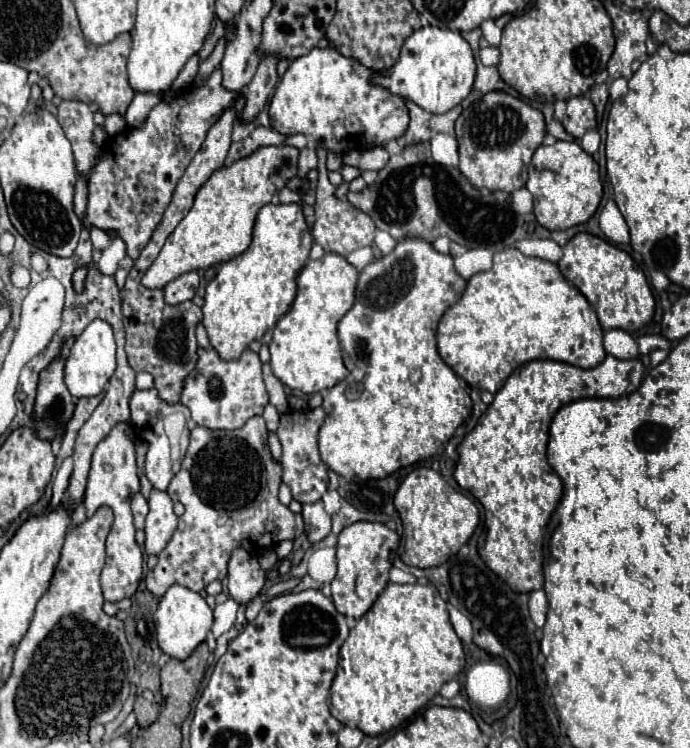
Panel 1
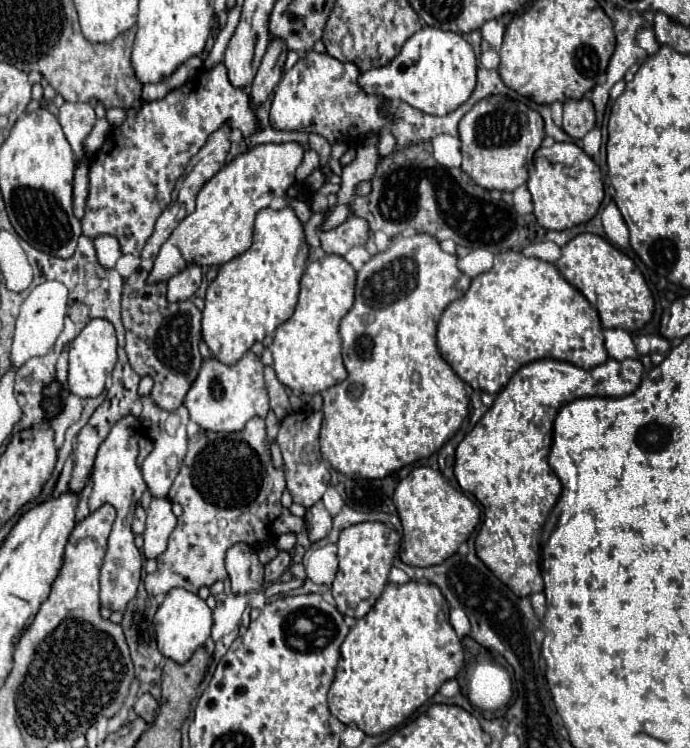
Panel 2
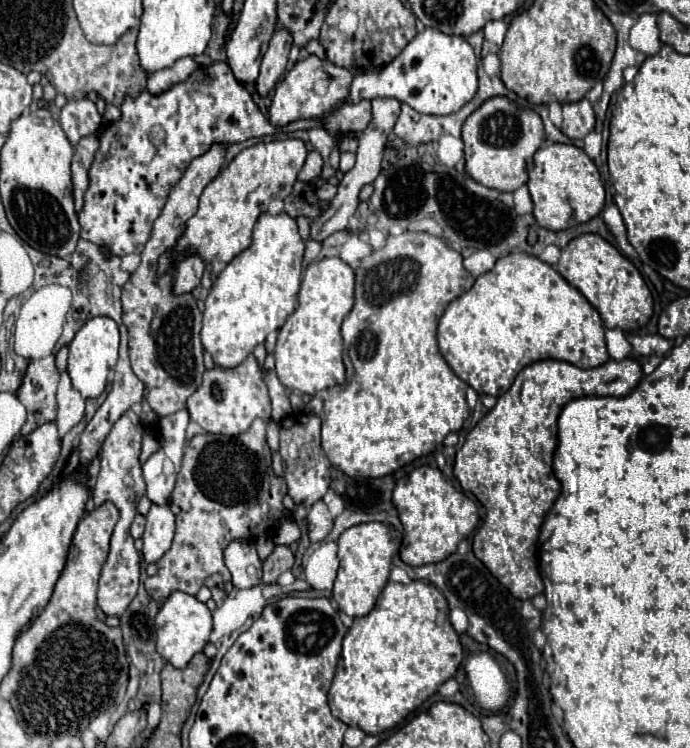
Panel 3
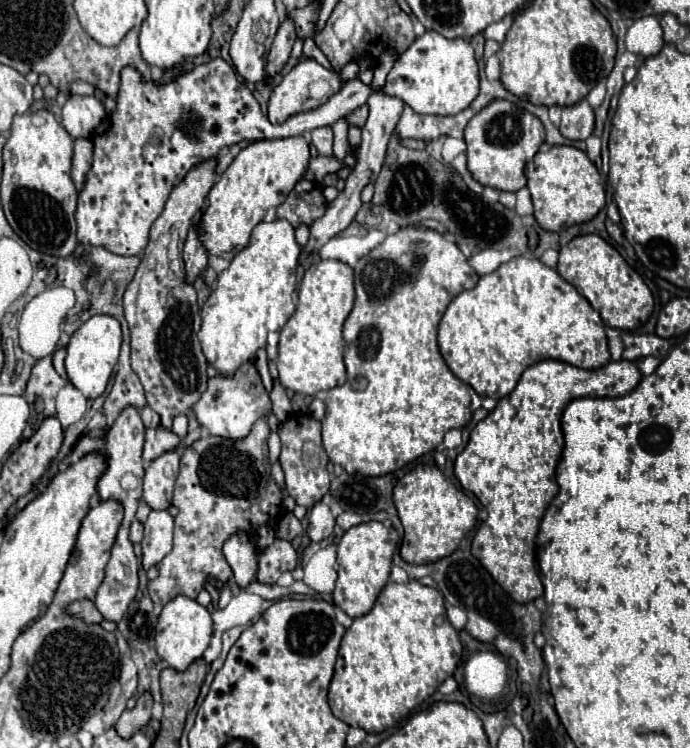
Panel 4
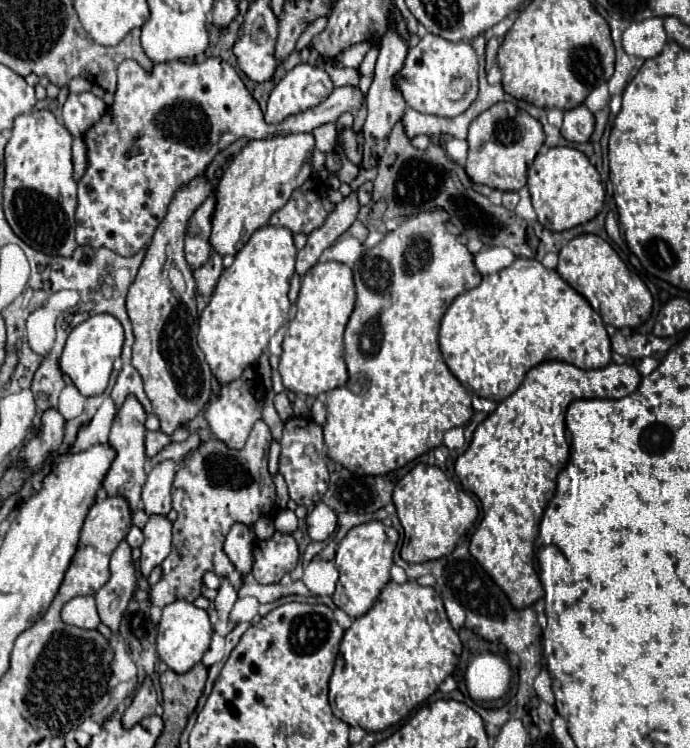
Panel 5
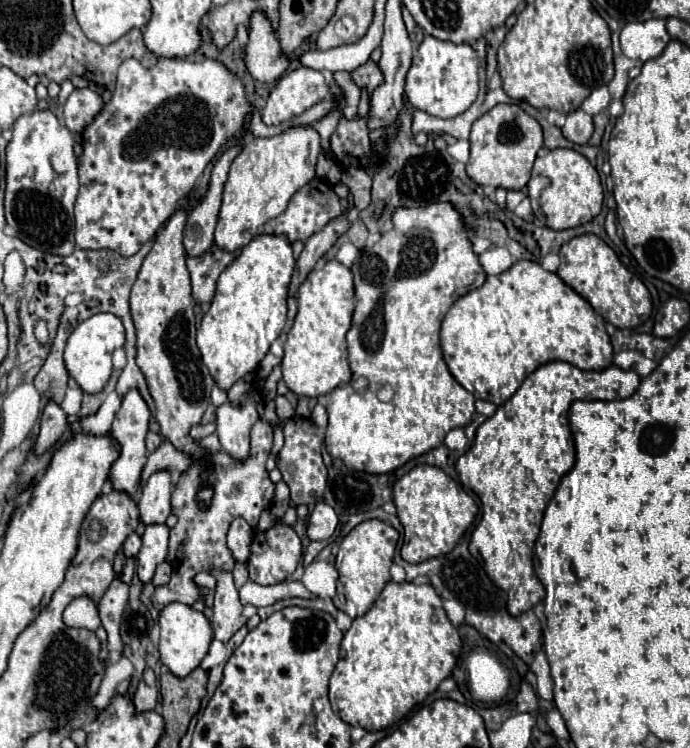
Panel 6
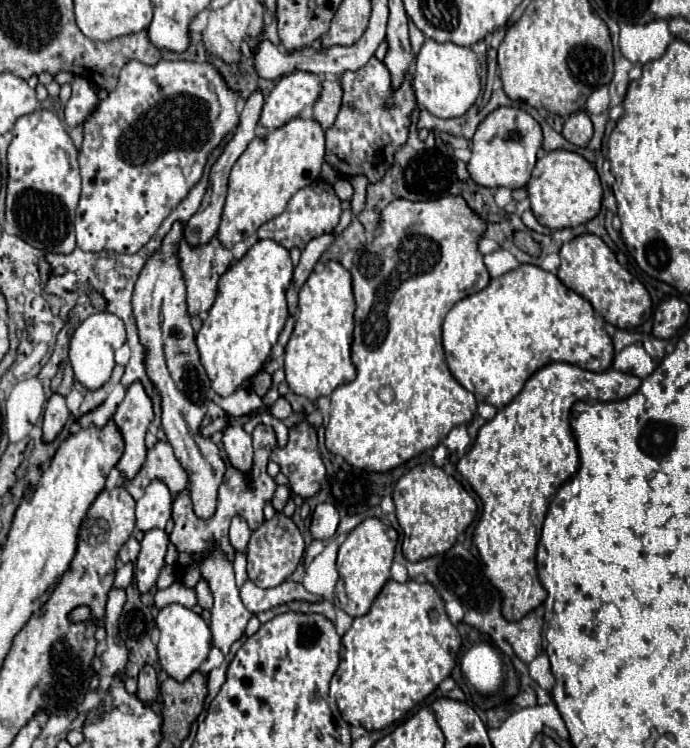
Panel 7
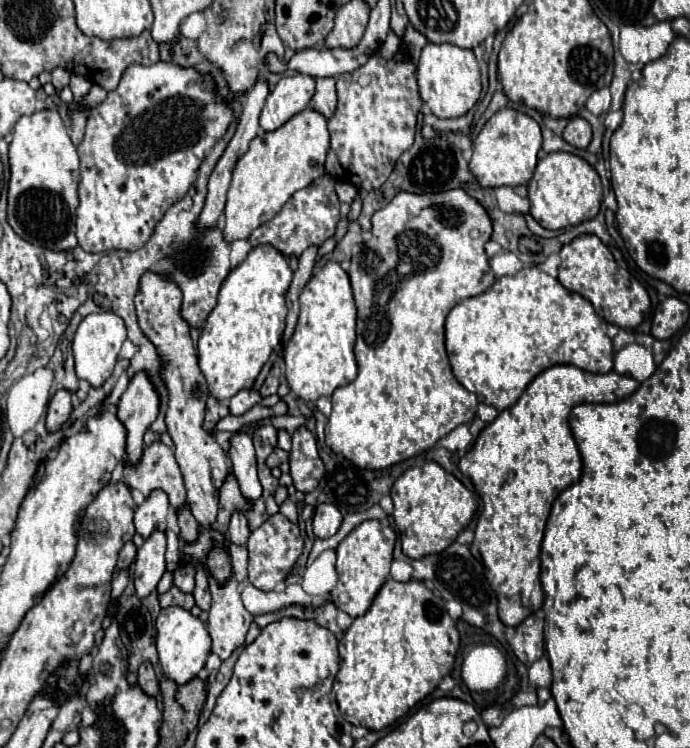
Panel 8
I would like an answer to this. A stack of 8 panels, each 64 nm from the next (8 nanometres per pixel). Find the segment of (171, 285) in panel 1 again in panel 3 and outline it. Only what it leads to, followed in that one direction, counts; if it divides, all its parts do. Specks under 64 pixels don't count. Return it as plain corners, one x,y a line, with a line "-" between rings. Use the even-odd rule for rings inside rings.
186,252
184,260
178,264
178,270
174,274
174,294
192,292
202,278
206,264
196,252

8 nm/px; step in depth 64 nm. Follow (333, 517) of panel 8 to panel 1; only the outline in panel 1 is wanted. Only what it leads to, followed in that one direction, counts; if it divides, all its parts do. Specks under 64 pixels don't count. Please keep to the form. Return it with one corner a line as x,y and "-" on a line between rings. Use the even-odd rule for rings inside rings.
314,502
314,504
306,504
302,508
302,516
304,516
304,524
306,524
306,536
308,540
320,542
330,534
330,516
324,510
322,502

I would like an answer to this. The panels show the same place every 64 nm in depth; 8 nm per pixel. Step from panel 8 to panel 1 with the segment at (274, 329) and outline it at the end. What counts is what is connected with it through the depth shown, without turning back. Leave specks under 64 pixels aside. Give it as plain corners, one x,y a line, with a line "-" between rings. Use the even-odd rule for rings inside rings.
266,204
260,208
254,224
254,238
246,252
224,262
216,278
206,286
204,296
204,328
212,348
222,360
236,360
250,342
262,340
278,320
290,312
296,298
296,278
312,248
304,214
296,204

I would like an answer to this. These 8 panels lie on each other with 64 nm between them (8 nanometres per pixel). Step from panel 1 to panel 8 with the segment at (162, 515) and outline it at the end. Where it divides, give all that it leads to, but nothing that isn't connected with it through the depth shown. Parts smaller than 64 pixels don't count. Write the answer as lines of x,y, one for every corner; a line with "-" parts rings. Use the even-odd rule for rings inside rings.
154,532
148,540
144,540
144,546
138,550
138,556
134,560
134,584
136,594
140,598
146,598
150,592
154,592
158,580
166,572
164,554
166,554
164,532

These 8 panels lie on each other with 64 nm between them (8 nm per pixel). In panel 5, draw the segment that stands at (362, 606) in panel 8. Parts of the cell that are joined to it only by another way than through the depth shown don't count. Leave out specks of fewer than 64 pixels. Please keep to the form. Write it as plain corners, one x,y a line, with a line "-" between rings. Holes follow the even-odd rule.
372,520
352,528
352,532
348,532
348,536
344,536
344,540
338,544
336,566
340,572
340,580
337,582
334,604
340,610
344,610
350,618
366,614
376,602
380,590
388,584
394,548
398,540
399,534
396,529
384,526
378,520

